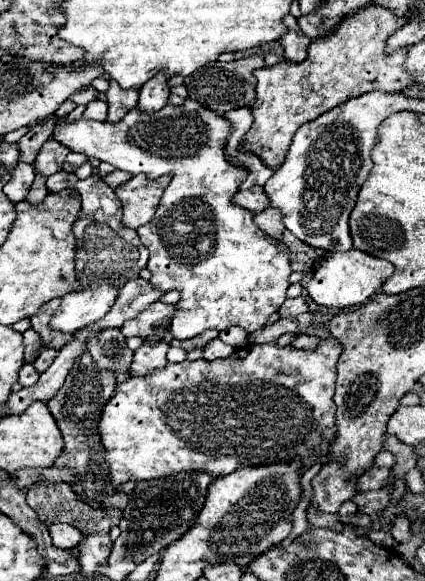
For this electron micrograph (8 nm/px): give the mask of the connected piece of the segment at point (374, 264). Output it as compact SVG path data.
M350 249L344 253L332 253L330 257L326 257L326 261L314 271L306 289L314 303L328 307L332 311L338 311L338 309L360 305L366 299L370 299L384 285L384 281L392 277L392 273L394 273L394 265L390 261L366 255L364 251Z

